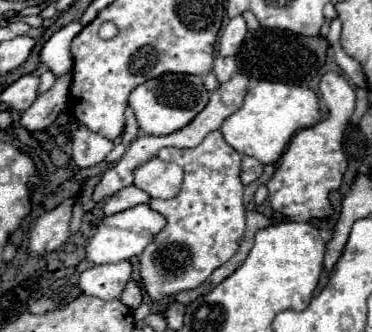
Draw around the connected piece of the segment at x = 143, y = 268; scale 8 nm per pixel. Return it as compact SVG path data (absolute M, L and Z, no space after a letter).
M219 130L209 132L195 148L163 148L157 156L167 156L171 162L181 164L185 178L175 198L149 200L149 208L167 220L165 228L139 256L141 288L153 302L161 302L183 290L199 288L215 268L237 252L245 232L241 154L223 140Z

